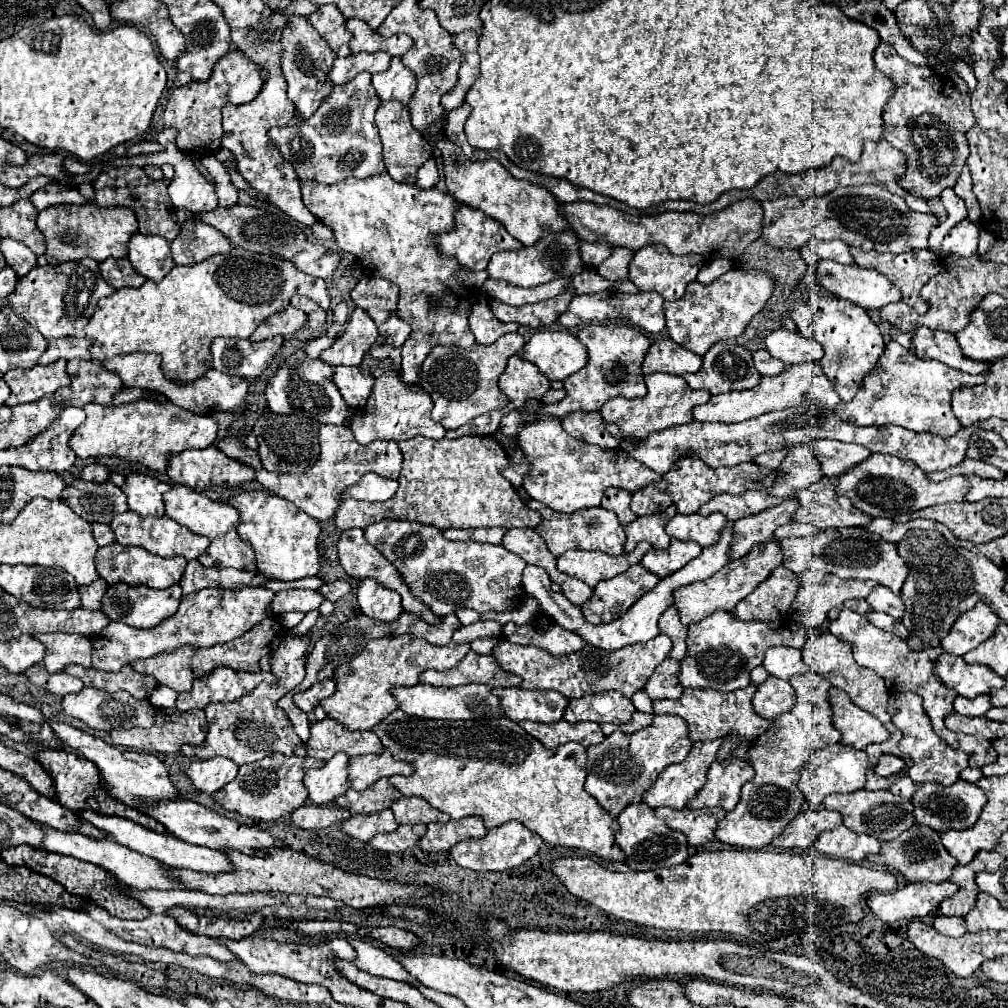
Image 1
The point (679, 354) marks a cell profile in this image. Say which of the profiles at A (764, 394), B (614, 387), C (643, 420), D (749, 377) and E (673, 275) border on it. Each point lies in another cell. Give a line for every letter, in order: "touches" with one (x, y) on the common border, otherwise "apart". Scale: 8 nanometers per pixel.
A: apart
B: touches (643, 359)
C: touches (664, 372)
D: touches (697, 370)
E: apart

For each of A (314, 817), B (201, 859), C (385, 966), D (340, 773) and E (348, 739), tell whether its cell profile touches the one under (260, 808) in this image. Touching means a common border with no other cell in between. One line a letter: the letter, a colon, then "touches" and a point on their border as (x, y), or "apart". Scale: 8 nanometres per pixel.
A: touches (297, 808)
B: apart
C: apart
D: touches (303, 776)
E: touches (316, 757)

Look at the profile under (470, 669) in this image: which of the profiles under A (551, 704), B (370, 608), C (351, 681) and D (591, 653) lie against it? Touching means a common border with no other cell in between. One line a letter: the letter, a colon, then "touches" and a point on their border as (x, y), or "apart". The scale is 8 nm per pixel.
A: touches (504, 687)
B: apart
C: touches (442, 670)
D: touches (505, 670)

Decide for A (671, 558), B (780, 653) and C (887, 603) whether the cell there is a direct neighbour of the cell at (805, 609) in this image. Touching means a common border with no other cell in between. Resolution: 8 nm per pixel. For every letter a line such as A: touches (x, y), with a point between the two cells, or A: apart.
A: apart
B: apart
C: touches (870, 591)

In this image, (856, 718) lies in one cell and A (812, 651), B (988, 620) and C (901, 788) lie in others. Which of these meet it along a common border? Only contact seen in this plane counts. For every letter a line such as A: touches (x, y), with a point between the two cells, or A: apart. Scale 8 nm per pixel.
A: touches (857, 705)
B: apart
C: apart

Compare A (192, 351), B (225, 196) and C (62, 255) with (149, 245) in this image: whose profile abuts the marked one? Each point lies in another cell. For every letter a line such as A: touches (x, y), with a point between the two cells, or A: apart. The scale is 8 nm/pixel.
A: touches (163, 276)
B: apart
C: touches (128, 241)

